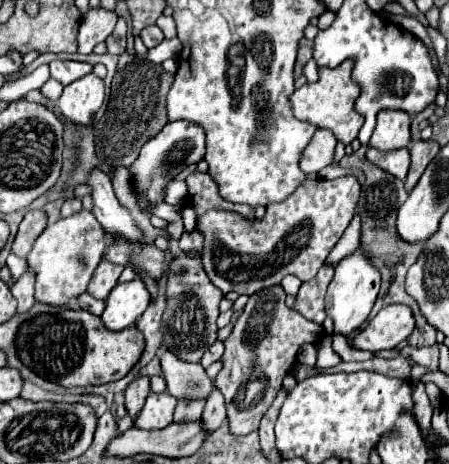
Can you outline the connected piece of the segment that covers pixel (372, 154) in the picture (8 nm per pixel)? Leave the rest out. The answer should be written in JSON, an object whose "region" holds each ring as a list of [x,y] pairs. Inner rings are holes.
{"region":[[[369,147],[367,149],[367,161],[375,163],[383,171],[395,175],[397,179],[405,179],[409,171],[409,149],[395,149],[395,151],[379,151]]]}

